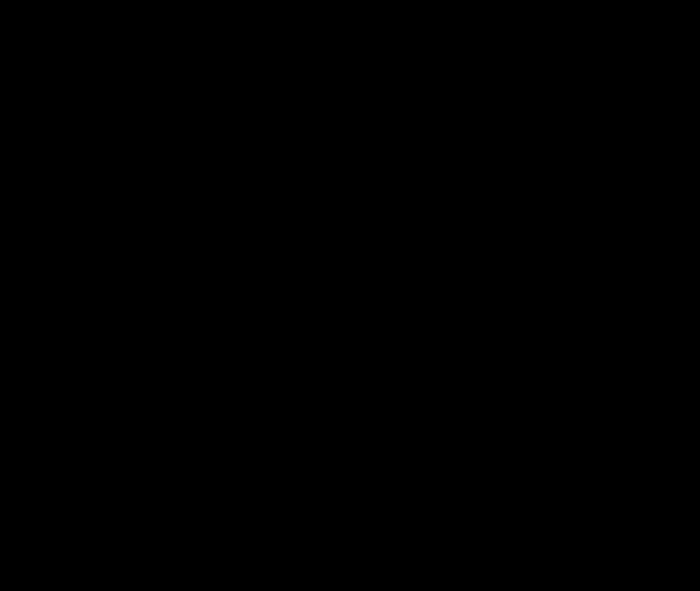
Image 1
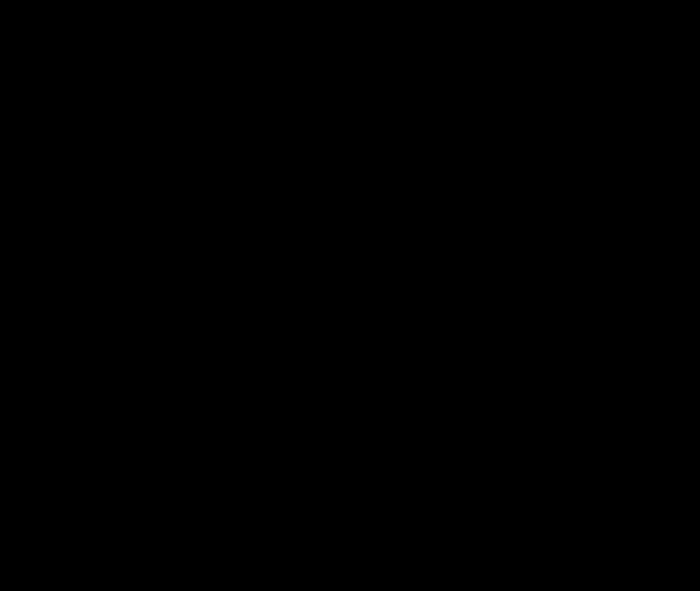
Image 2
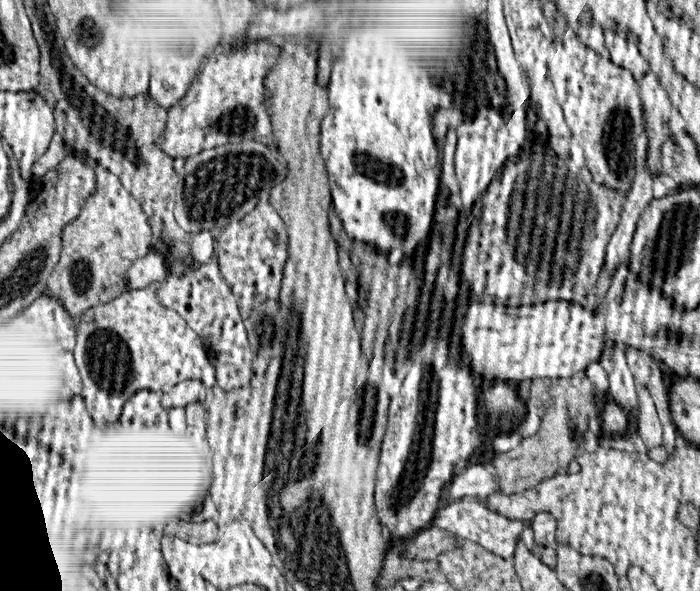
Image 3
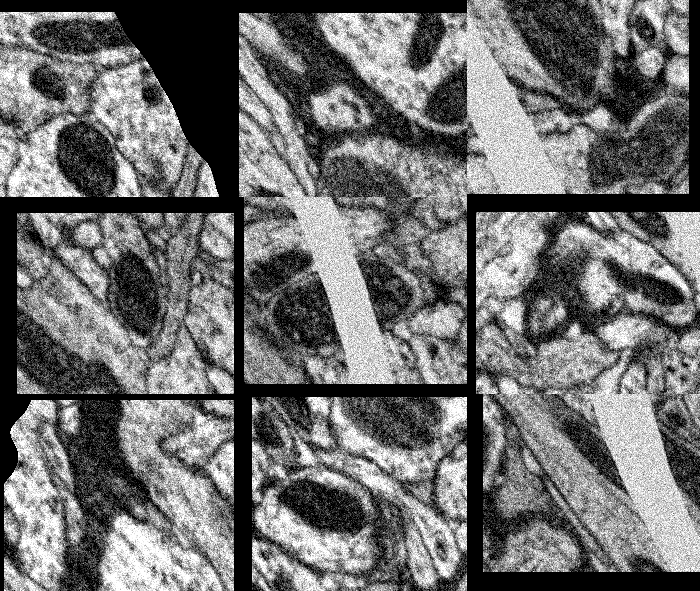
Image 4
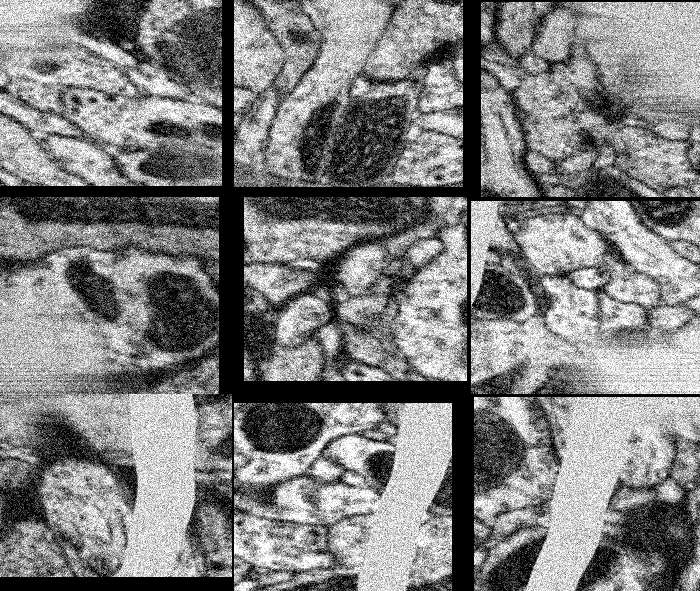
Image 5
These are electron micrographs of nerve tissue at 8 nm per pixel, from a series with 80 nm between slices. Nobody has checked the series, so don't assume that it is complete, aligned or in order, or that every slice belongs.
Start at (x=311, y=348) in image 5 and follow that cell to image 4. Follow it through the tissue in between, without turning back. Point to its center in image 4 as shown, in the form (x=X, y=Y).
(x=567, y=363)

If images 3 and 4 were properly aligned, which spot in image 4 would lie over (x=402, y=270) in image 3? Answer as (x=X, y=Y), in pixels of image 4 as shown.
(x=489, y=496)

